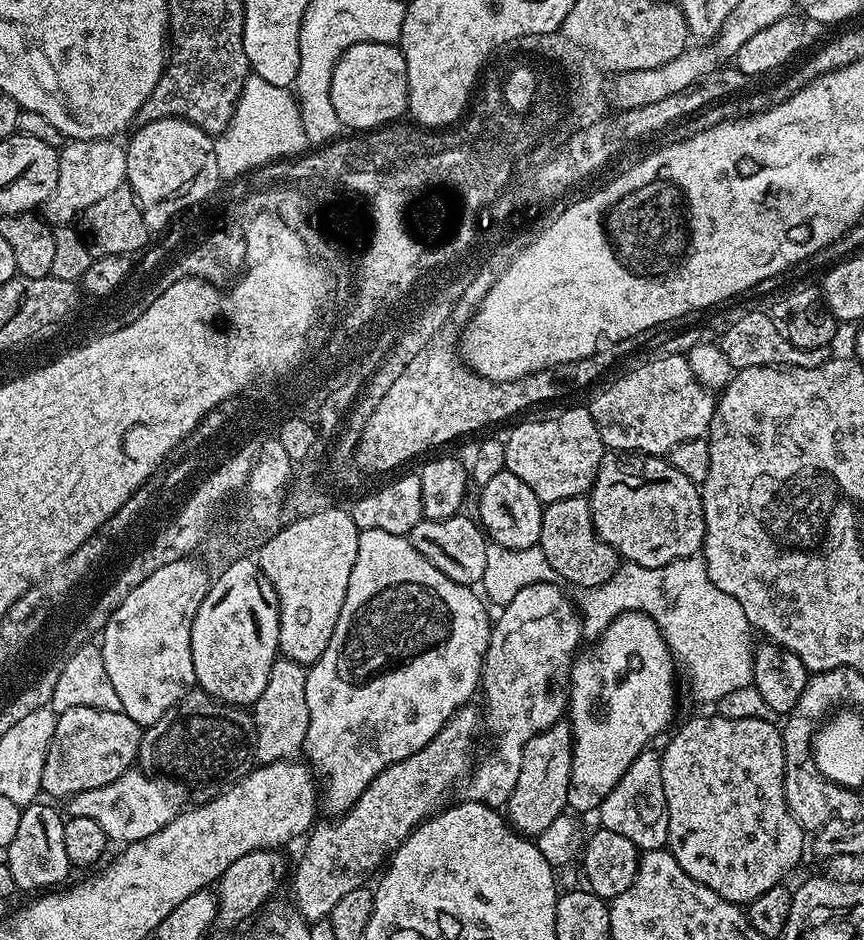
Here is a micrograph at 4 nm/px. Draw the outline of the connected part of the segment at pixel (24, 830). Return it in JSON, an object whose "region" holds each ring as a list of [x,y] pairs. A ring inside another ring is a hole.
{"region":[[[33,802],[23,809],[14,842],[10,842],[6,850],[8,869],[21,893],[36,894],[41,890],[55,889],[65,883],[63,880],[67,878],[68,871],[74,868],[70,858],[66,858],[66,841],[62,838],[65,817],[59,816],[50,805],[40,803]]]}

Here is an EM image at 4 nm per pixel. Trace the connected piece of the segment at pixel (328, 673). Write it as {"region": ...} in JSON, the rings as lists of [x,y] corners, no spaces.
{"region":[[[363,530],[358,538],[358,558],[354,558],[354,570],[350,570],[350,586],[346,586],[346,602],[342,602],[342,614],[338,618],[338,626],[334,626],[334,634],[330,638],[330,646],[326,646],[326,650],[322,654],[322,658],[318,658],[316,663],[308,668],[308,677],[306,678],[306,704],[310,706],[310,726],[306,730],[306,738],[304,739],[303,755],[306,757],[307,763],[310,765],[317,781],[319,791],[322,793],[322,808],[324,808],[329,817],[335,818],[348,811],[354,806],[354,802],[358,802],[358,798],[370,786],[370,782],[374,782],[374,778],[382,770],[386,770],[394,762],[402,762],[402,758],[410,758],[410,754],[414,754],[418,750],[422,750],[422,746],[426,746],[440,730],[442,730],[450,717],[460,708],[465,707],[469,703],[468,700],[472,695],[477,695],[478,689],[482,684],[482,673],[484,671],[484,655],[488,649],[490,642],[490,634],[492,633],[493,617],[488,617],[488,612],[484,609],[485,601],[475,596],[473,589],[467,584],[459,584],[451,580],[446,574],[442,574],[442,570],[438,570],[438,566],[434,566],[427,556],[422,555],[408,536],[399,536],[398,534],[386,534],[386,530]]]}

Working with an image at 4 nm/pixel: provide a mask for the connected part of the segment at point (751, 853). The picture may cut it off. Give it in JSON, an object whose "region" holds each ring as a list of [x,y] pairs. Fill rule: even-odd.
{"region":[[[696,716],[688,720],[676,733],[671,733],[672,741],[662,748],[662,786],[666,790],[666,806],[668,807],[668,842],[667,851],[702,886],[710,886],[714,894],[726,898],[732,904],[747,906],[758,894],[766,894],[775,884],[781,883],[784,875],[806,856],[806,832],[790,814],[788,803],[784,797],[784,746],[781,729],[776,728],[768,720],[759,720],[756,716]]]}

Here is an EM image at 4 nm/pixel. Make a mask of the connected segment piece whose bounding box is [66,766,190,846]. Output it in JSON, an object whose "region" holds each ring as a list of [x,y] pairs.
{"region":[[[133,766],[106,786],[98,786],[94,790],[67,797],[67,815],[94,818],[94,822],[98,822],[98,826],[106,830],[109,841],[121,840],[121,845],[124,846],[142,838],[150,838],[150,834],[158,834],[162,826],[166,826],[174,817],[185,811],[190,792],[175,778],[164,774],[147,776],[138,769],[139,767]]]}

